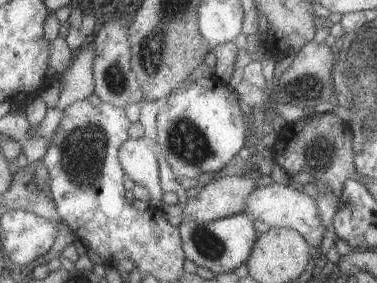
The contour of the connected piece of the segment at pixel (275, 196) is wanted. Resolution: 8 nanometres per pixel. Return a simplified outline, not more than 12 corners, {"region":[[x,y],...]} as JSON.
{"region":[[292,184],[257,187],[249,218],[319,247],[327,228],[314,196]]}

